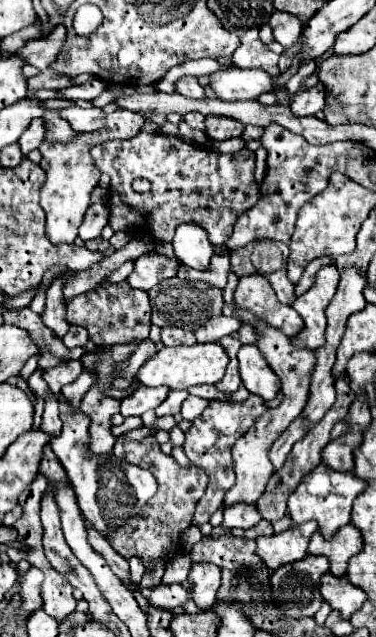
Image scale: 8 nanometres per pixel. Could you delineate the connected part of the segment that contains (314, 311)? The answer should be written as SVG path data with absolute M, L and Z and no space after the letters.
M323 267L315 277L313 287L295 299L293 309L301 315L305 327L296 337L291 337L293 347L311 351L323 347L325 327L327 327L325 309L337 291L337 283L339 283L337 267Z

